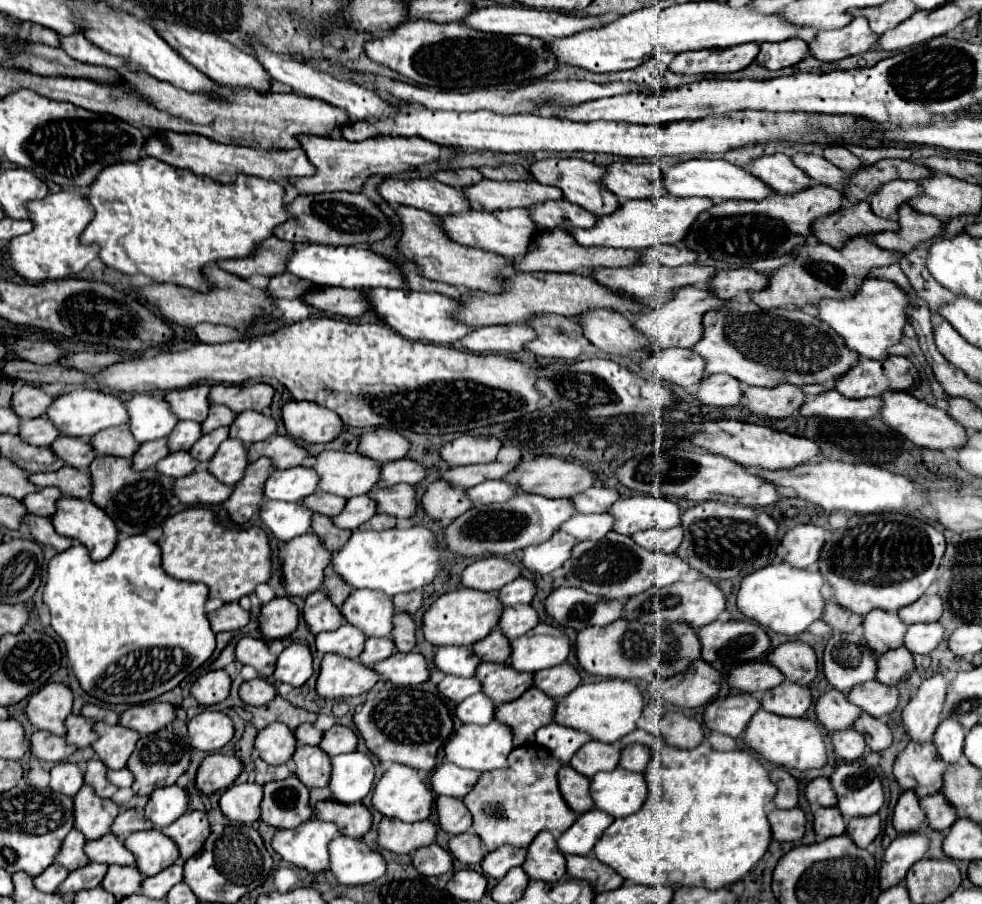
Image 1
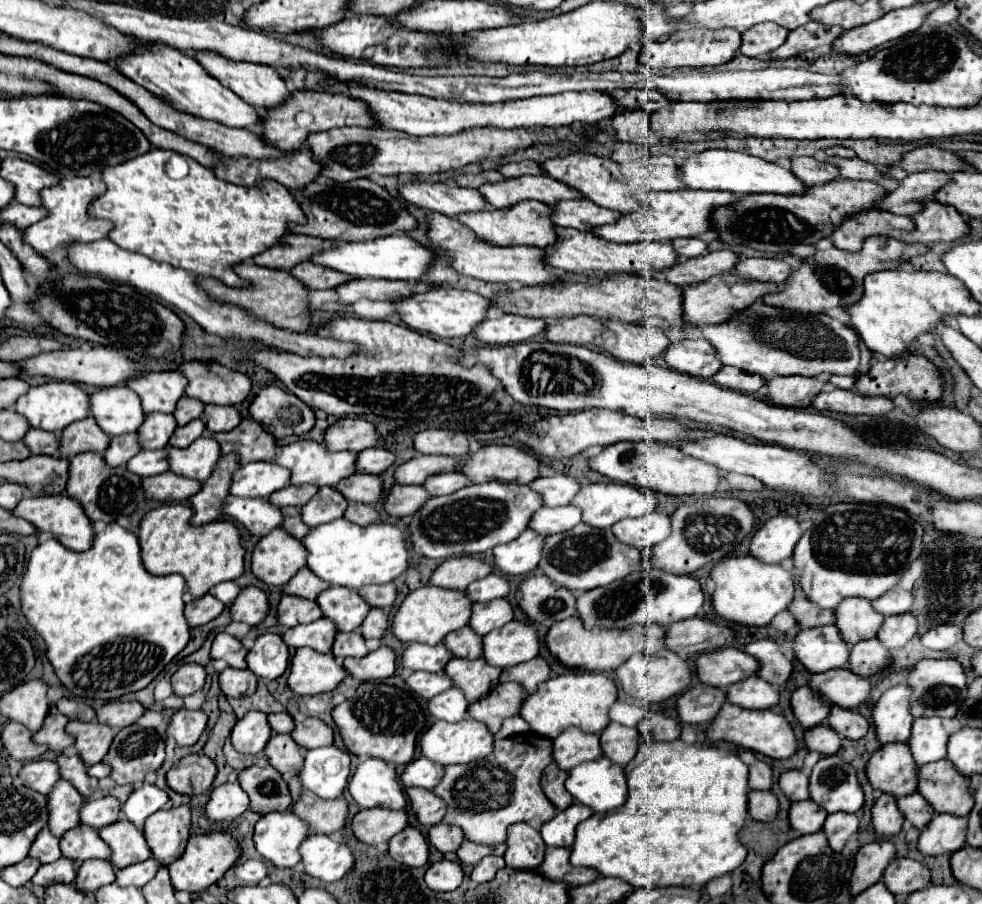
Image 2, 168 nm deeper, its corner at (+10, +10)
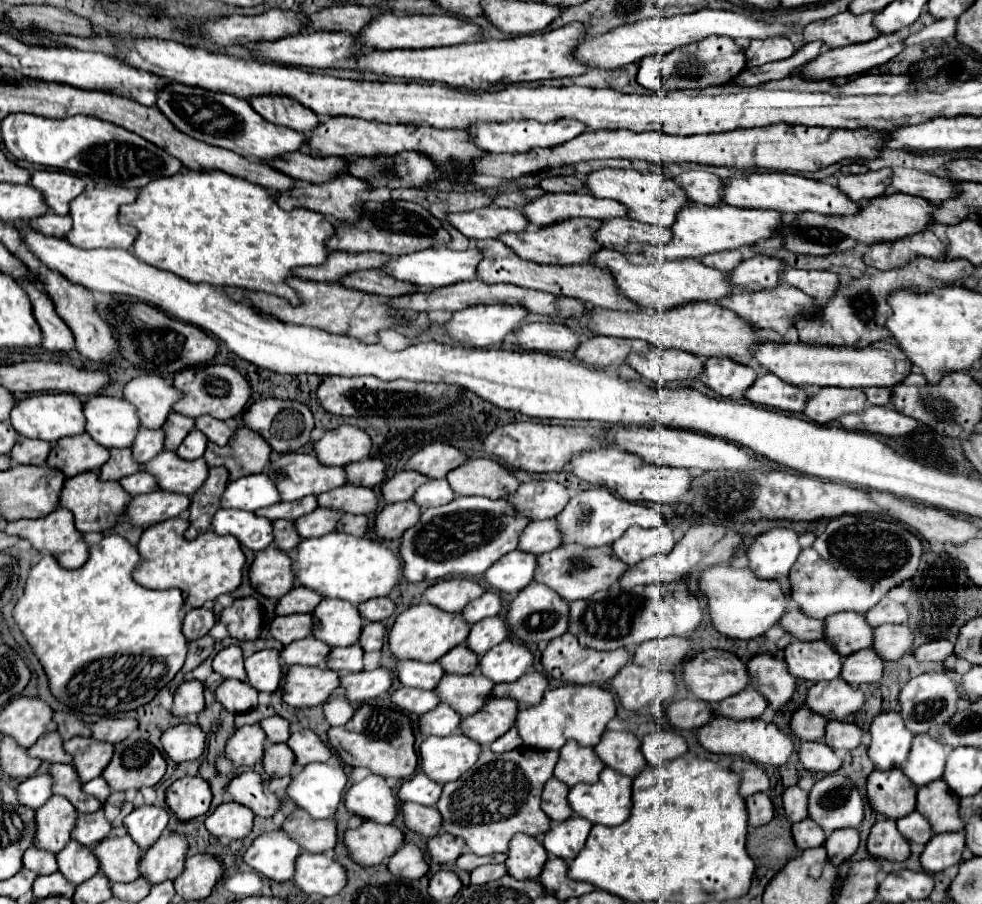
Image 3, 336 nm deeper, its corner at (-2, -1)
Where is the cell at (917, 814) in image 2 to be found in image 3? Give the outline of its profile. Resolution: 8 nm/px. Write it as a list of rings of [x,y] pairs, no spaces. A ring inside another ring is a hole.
[[[918,811],[902,817],[896,821],[898,831],[902,831],[904,839],[910,843],[928,843],[932,837],[930,831],[930,823],[926,823],[926,819],[922,819],[922,815],[918,815]]]

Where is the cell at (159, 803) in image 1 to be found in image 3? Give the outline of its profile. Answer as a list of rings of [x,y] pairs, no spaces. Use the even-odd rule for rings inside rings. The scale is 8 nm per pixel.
[[[142,805],[124,817],[124,827],[128,835],[134,839],[134,843],[138,843],[142,851],[146,851],[158,841],[158,837],[168,825],[168,819],[170,815],[166,809],[154,805]]]

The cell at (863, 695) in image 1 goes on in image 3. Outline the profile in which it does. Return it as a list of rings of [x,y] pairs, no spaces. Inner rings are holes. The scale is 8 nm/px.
[[[836,677],[832,681],[818,681],[808,689],[806,705],[826,717],[836,721],[846,721],[862,707],[864,695],[860,689],[852,689],[842,677]]]

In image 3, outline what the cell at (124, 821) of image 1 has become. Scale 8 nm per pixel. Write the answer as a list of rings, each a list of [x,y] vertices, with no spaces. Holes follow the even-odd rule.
[[[98,809],[88,815],[78,815],[76,825],[72,829],[72,839],[86,847],[94,847],[110,833],[110,829],[112,827],[110,821],[104,817],[104,809]]]

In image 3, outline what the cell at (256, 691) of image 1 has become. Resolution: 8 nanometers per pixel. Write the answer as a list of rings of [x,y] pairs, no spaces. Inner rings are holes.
[[[222,681],[214,691],[218,703],[232,713],[246,713],[258,705],[258,691],[246,681]]]

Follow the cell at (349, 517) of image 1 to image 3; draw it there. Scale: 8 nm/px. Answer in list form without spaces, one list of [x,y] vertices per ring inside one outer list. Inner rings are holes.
[[[314,509],[308,515],[302,515],[298,521],[294,521],[294,529],[300,537],[318,537],[318,535],[326,535],[330,531],[334,531],[338,519],[342,517],[340,511],[332,511],[332,509]]]

